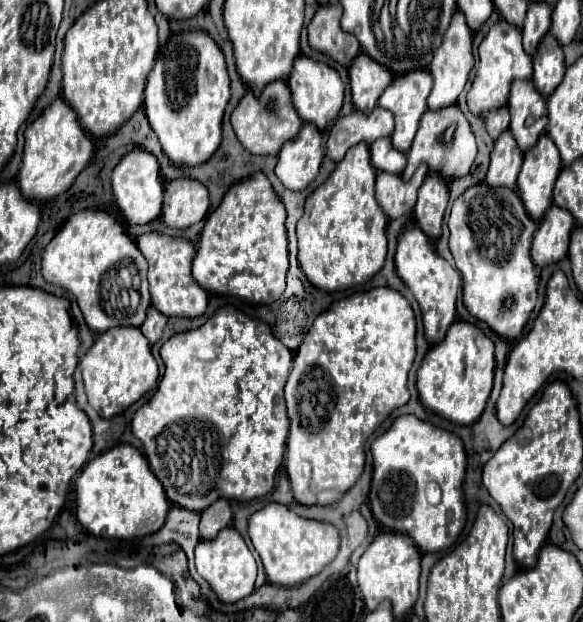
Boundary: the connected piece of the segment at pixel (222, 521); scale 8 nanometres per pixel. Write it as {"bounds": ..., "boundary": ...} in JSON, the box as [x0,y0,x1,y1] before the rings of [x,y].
{"bounds":[199,500,233,540],"boundary":[[[217,500],[211,504],[211,508],[205,508],[201,512],[201,524],[199,524],[199,534],[203,540],[213,540],[219,530],[227,528],[231,524],[233,512],[227,500]]]}

